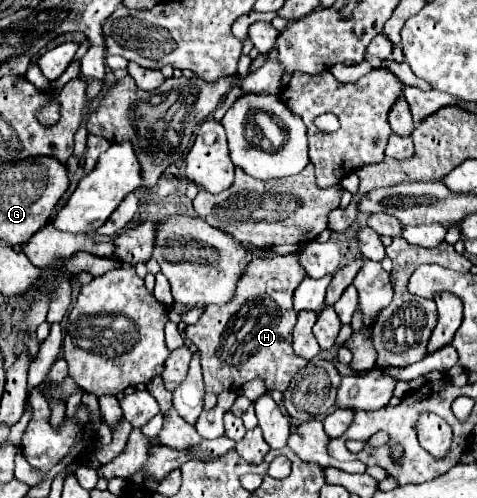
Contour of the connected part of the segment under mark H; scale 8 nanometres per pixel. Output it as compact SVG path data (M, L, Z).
M256 251L244 269L234 297L224 305L208 305L196 325L186 327L188 339L200 349L206 393L240 389L246 381L262 377L268 391L286 391L292 375L310 361L292 351L292 329L296 311L292 307L294 289L306 277L296 255L266 255Z

